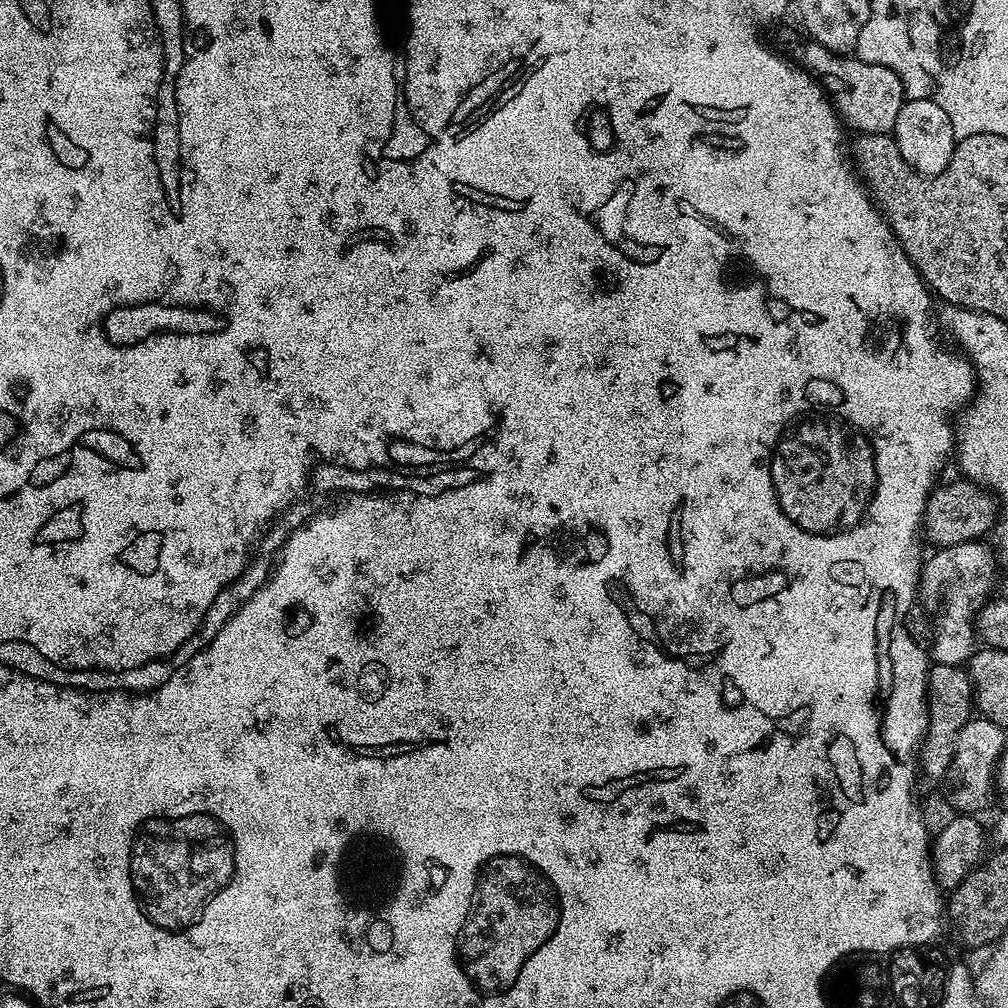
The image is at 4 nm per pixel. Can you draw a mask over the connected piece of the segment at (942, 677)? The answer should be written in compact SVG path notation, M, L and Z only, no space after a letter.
M933 663L928 669L928 730L918 753L918 768L928 780L943 781L944 772L954 756L962 726L974 716L972 679L958 664Z

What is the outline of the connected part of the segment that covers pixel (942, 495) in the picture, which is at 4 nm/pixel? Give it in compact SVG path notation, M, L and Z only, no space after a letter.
M959 478L953 484L941 483L928 496L928 506L922 517L922 536L936 548L954 546L971 540L979 541L991 533L998 523L998 500L987 488Z

